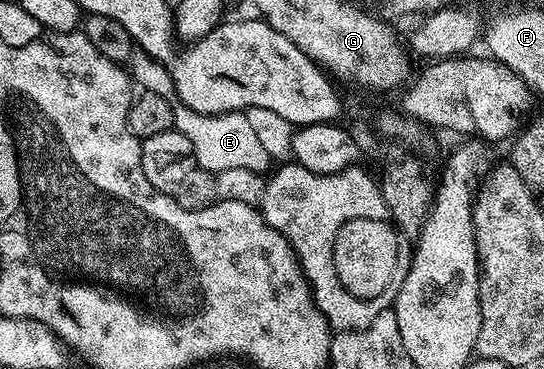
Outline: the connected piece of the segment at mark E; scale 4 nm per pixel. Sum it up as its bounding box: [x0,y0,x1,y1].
[128,50,272,174]

